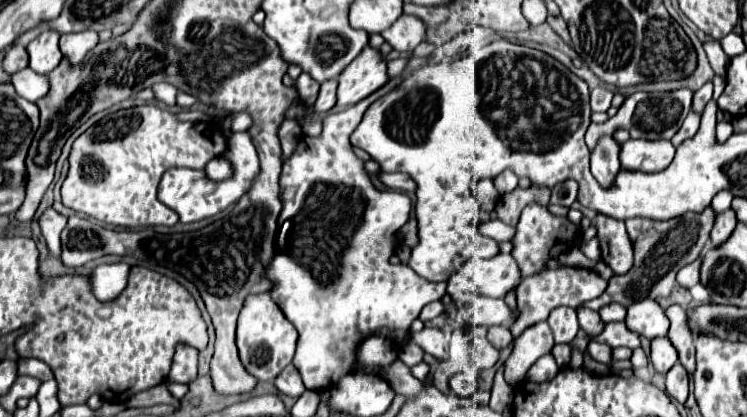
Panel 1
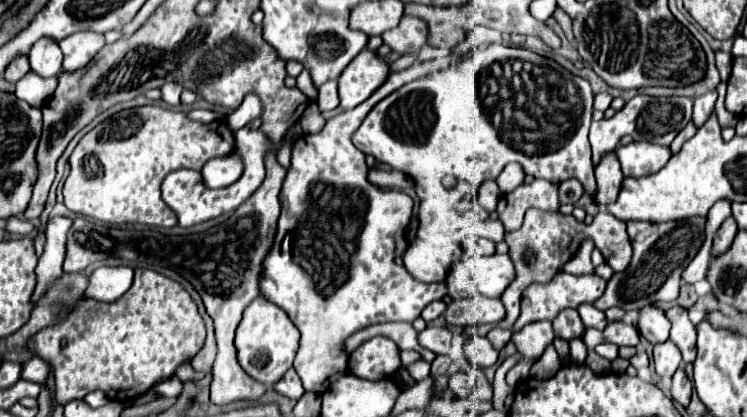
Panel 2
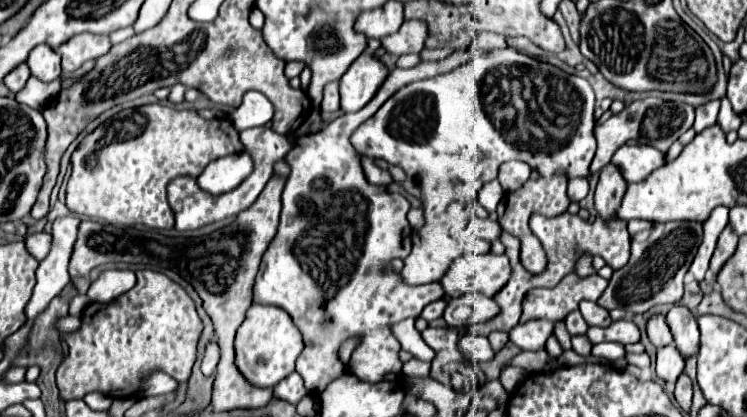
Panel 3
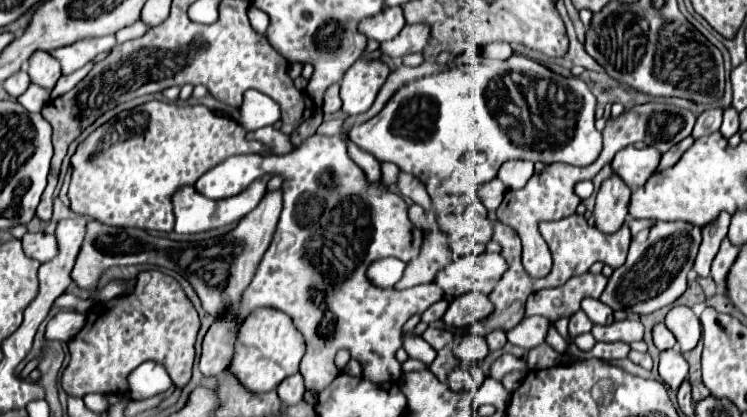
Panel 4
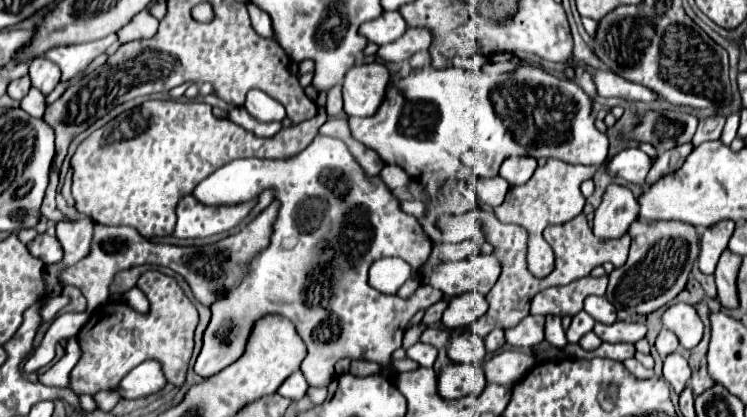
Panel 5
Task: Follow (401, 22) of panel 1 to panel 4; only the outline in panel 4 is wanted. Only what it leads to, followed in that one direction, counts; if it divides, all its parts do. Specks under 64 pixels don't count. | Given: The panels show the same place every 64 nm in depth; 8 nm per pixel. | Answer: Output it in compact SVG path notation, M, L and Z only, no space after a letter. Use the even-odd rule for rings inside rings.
M406 24L396 38L382 42L380 50L386 56L402 58L412 52L422 52L424 46L428 44L428 36L430 36L430 32L428 32L426 24Z

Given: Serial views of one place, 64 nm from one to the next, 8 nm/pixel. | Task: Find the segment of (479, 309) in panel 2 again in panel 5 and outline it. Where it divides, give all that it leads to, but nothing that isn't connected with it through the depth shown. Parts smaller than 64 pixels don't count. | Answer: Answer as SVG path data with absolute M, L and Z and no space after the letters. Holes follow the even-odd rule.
M466 292L466 294L460 294L450 300L450 304L442 316L442 324L446 328L466 328L468 326L468 331L474 332L472 330L474 320L484 316L486 310L488 310L488 302L482 294Z

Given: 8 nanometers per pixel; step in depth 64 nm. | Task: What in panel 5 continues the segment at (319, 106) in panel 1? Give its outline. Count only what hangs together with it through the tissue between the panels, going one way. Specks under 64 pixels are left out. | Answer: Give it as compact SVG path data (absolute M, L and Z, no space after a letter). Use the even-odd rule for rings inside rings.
M336 84L332 90L328 90L328 102L326 102L326 114L330 118L334 116L342 116L344 110L342 110L342 94L340 94L342 86Z

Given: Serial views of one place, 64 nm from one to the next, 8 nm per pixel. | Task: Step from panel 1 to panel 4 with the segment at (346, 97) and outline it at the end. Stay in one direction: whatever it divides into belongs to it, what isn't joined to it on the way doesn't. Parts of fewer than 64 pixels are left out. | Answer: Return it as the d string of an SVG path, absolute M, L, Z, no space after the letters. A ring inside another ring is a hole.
M360 58L356 64L352 64L352 68L344 74L340 84L342 112L348 116L366 112L372 106L388 74L390 68L380 60Z

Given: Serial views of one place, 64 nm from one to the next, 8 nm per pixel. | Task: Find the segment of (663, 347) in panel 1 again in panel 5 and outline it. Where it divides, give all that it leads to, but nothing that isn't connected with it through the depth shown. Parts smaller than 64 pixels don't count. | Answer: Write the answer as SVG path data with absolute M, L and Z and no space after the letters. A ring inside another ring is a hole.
M672 352L664 358L662 374L670 382L674 392L680 394L684 390L688 378L690 378L690 366L688 366L688 362L684 360L684 356L680 352Z

